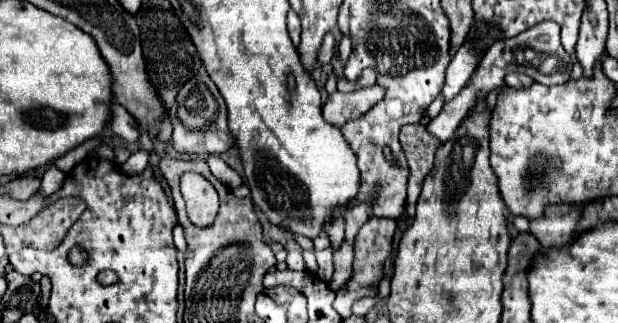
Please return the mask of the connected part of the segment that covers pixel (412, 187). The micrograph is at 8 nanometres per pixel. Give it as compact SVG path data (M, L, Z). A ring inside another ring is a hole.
M415 123L415 125L405 125L401 129L401 145L405 149L409 167L411 167L411 177L409 177L409 197L407 197L407 215L413 219L415 215L415 205L421 193L421 183L425 181L425 175L433 169L433 159L437 147L441 147L441 141L425 129L425 125Z

